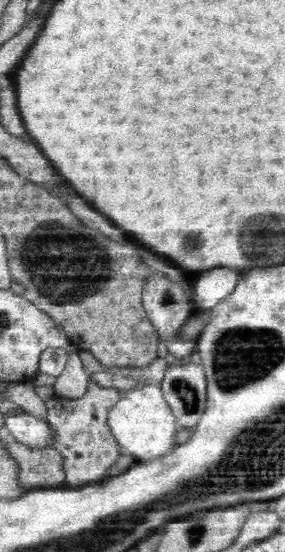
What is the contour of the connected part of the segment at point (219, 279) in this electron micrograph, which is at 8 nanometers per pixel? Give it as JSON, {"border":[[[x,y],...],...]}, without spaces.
{"border":[[[214,268],[202,274],[194,274],[191,280],[191,295],[196,312],[206,312],[220,304],[236,288],[240,274],[230,268]]]}

